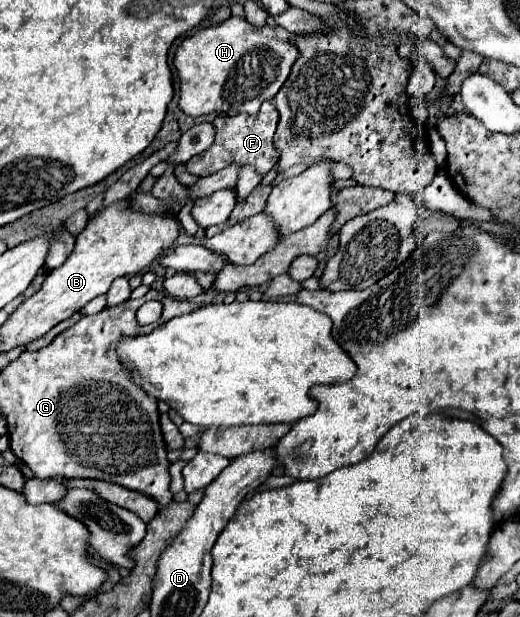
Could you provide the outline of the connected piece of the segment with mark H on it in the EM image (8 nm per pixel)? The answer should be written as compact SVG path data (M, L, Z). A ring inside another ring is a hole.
M229 17L219 25L199 29L197 33L185 37L183 43L177 47L173 59L181 87L179 109L189 117L201 117L209 113L237 115L259 111L263 101L273 99L277 95L277 91L289 77L295 59L299 57L297 47L289 39L291 35L281 27L255 27L241 17Z

